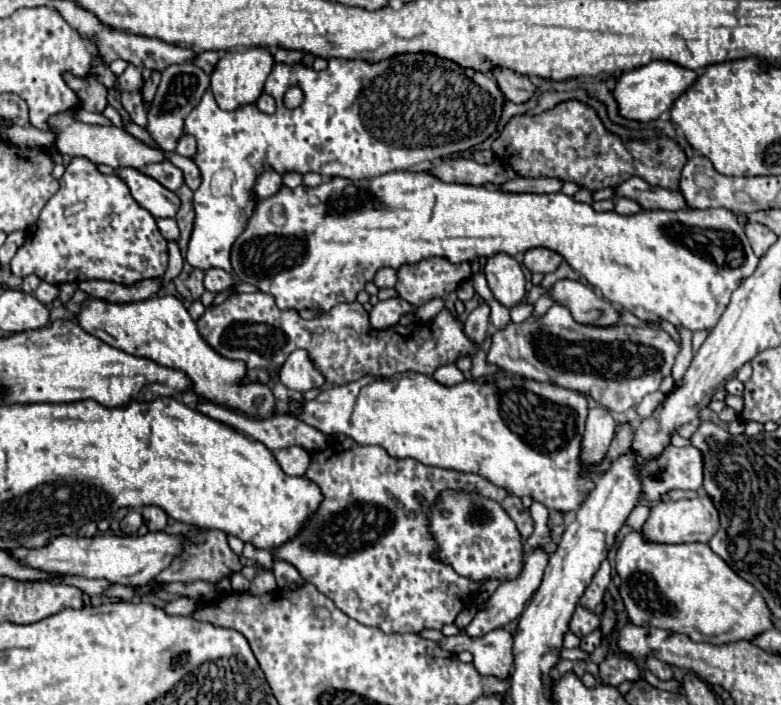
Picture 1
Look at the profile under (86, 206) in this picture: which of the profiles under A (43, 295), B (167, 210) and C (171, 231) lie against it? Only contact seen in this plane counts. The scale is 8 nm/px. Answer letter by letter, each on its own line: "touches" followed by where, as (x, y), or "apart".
A: touches (50, 283)
B: touches (132, 196)
C: touches (159, 230)

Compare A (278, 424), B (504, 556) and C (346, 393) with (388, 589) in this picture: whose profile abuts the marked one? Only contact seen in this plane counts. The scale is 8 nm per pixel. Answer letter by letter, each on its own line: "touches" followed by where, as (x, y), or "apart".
A: touches (321, 450)
B: touches (438, 543)
C: touches (432, 465)

